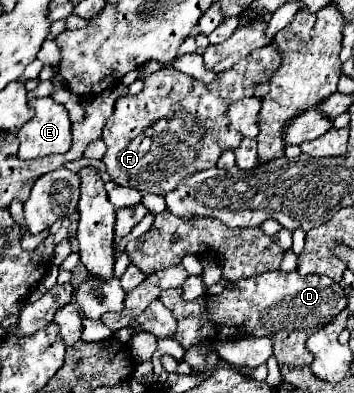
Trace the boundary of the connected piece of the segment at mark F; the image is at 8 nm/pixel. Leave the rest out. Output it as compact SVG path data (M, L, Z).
M273 44L273 46L265 46L265 48L251 52L247 58L237 62L231 70L219 72L215 82L211 84L203 84L195 80L193 76L181 74L173 68L165 68L165 70L151 74L149 78L143 78L145 90L135 96L121 98L115 106L111 120L103 128L103 142L107 146L103 162L107 166L107 172L119 186L129 186L141 192L165 196L167 192L175 190L175 186L187 176L215 166L219 156L225 150L235 150L243 138L227 122L229 104L245 96L255 96L257 86L269 80L273 72L279 68L279 64L281 64L281 54L277 52L277 46Z

